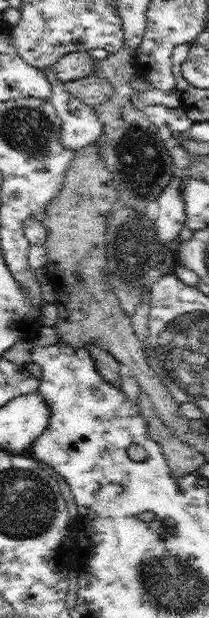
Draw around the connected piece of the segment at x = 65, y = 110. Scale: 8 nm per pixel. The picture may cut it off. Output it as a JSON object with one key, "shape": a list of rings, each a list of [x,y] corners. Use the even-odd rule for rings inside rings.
{"shape":[[[46,69],[43,72],[53,87],[48,100],[61,118],[61,143],[65,148],[76,151],[91,147],[103,133],[103,124],[95,107],[67,91],[57,79],[56,71]]]}

